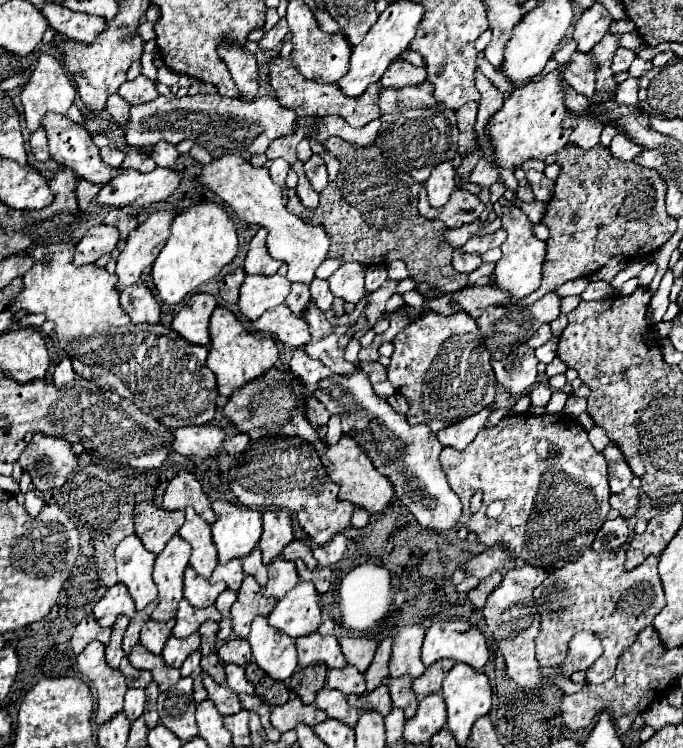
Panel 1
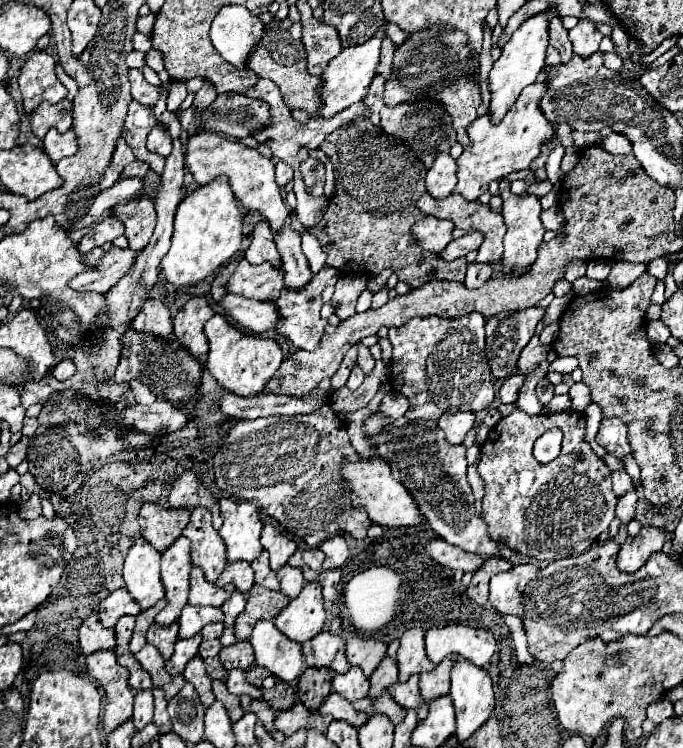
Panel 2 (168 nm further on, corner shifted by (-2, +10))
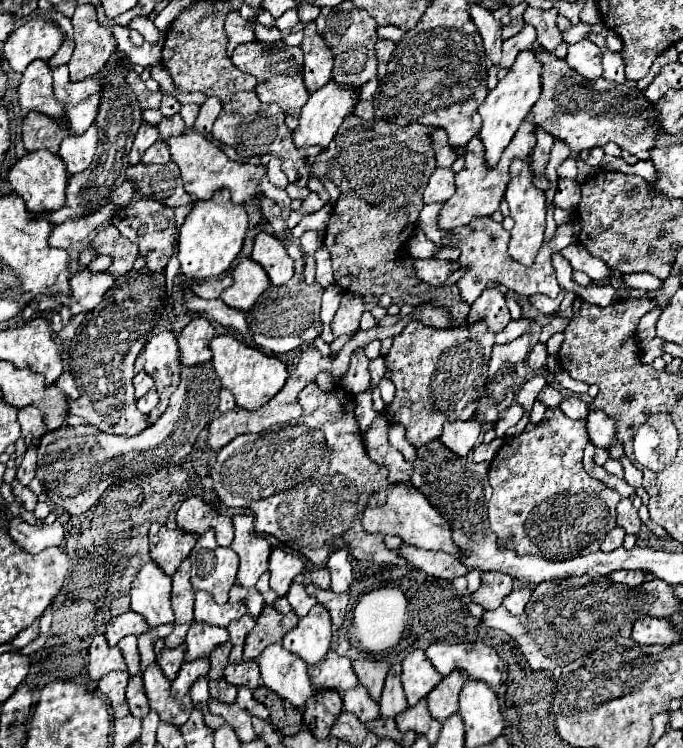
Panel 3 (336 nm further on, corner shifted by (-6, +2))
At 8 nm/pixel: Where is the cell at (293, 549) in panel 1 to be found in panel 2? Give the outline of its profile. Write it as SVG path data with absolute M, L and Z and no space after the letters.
M309 548L309 550L297 550L295 556L291 556L291 566L301 568L301 566L309 566L311 570L321 570L325 554L319 548Z

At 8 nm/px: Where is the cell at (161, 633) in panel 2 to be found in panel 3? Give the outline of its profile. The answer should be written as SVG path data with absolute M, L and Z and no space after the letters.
M159 640L155 644L155 656L157 656L157 664L161 666L161 670L165 672L165 676L169 680L175 678L179 666L183 664L183 656L185 656L185 644L177 646L177 648L165 648L163 640Z

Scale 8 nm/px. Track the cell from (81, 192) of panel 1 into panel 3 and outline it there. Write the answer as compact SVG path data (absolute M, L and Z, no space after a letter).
M143 124L135 136L135 142L133 142L133 150L131 150L131 158L129 162L131 164L137 164L143 156L143 152L159 138L159 132L155 126L149 126L149 124Z

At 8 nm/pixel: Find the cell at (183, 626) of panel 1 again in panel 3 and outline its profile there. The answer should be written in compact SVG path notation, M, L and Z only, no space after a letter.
M193 622L187 630L187 652L185 652L185 660L195 660L201 656L209 656L209 652L227 642L229 640L229 632L227 628L219 628L219 626L211 626L207 622Z

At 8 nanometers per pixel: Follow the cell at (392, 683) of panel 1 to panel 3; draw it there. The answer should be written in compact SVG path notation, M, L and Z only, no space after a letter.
M421 698L415 706L403 710L397 718L395 718L399 730L415 730L415 732L427 732L429 724L433 722L429 710L427 710L427 700Z

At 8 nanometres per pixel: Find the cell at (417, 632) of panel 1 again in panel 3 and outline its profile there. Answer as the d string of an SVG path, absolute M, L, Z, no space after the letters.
M417 648L409 652L403 660L403 674L401 674L409 706L415 706L419 698L427 696L441 682L441 678L443 676L433 668L429 658L425 656L425 650Z

